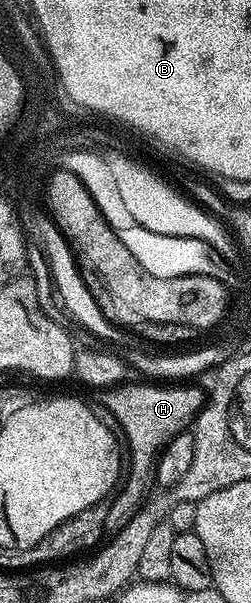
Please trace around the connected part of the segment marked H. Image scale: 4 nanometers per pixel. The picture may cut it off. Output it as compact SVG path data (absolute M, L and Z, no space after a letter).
M124 382L98 393L103 403L102 411L107 411L119 423L118 431L121 436L123 431L122 439L125 441L125 456L131 459L131 473L128 476L126 473L121 487L110 497L109 514L105 518L107 534L122 530L138 514L139 509L148 503L147 495L151 487L157 484L155 468L159 465L159 455L166 444L177 438L177 434L188 431L194 425L195 417L203 411L205 403L205 392L193 384L195 382L141 383L145 384Z

